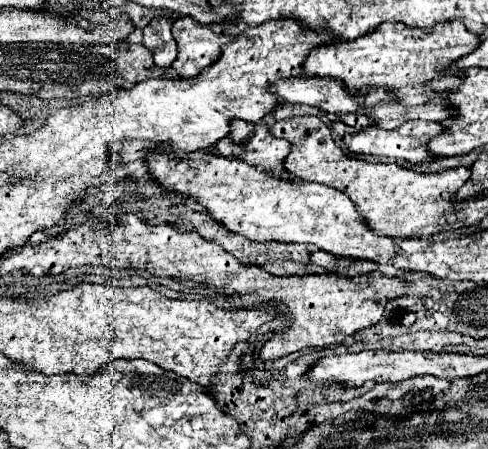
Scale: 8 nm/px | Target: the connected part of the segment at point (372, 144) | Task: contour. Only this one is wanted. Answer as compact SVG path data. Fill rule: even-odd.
M410 120L396 130L368 128L364 132L354 134L354 136L346 136L344 144L354 154L372 154L372 156L384 156L384 158L400 158L400 160L408 160L412 164L428 164L434 160L434 154L428 154L426 142L430 138L434 138L434 134L442 134L442 124L424 122L424 120Z

